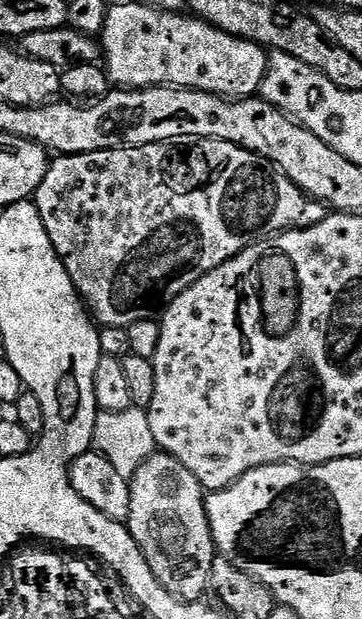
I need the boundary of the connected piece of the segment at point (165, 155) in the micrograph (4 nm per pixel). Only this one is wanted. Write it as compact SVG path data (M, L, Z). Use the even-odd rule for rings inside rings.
M203 136L165 140L135 148L109 148L75 156L55 155L51 159L48 174L44 174L44 182L40 182L32 200L38 205L38 213L44 222L44 230L48 230L48 238L52 238L52 246L56 254L68 270L68 278L72 278L78 295L82 297L82 302L92 313L93 319L102 326L120 326L121 328L130 328L132 322L155 319L177 296L184 294L188 286L204 278L204 274L216 270L216 266L224 266L224 262L236 258L236 254L240 254L256 241L265 240L267 236L276 236L280 232L288 232L292 228L316 226L316 222L324 222L324 218L328 215L327 205L302 190L296 182L292 182L292 178L288 178L278 165L273 164L268 158L257 156L252 150L244 150L227 140Z

